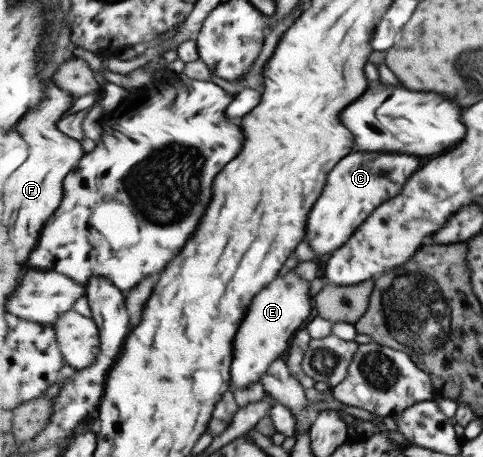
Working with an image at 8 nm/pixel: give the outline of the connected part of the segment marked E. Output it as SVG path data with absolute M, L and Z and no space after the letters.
M292 269L284 275L278 275L251 302L250 309L234 341L234 363L232 364L232 384L234 388L246 390L255 381L267 373L271 363L286 356L295 333L302 329L305 321L311 317L311 283L301 279Z

